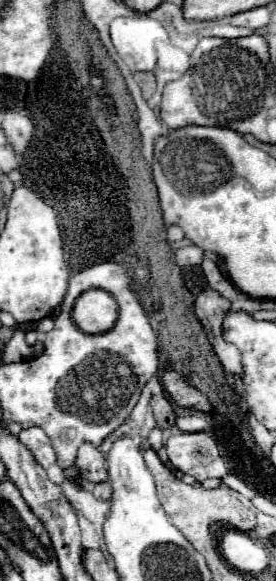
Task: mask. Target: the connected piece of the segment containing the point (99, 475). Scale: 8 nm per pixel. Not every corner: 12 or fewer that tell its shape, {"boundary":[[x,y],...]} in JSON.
{"boundary":[[85,442],[75,460],[79,476],[99,484],[107,480],[105,456]]}

